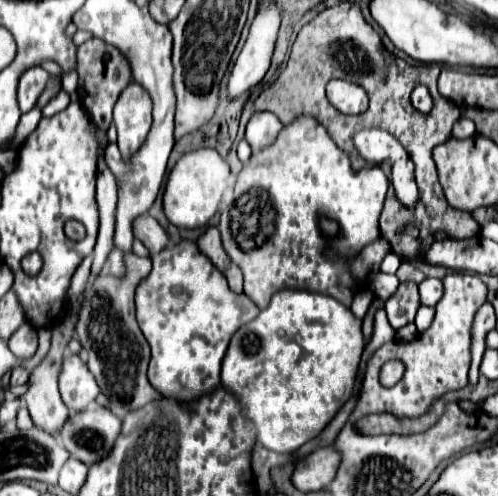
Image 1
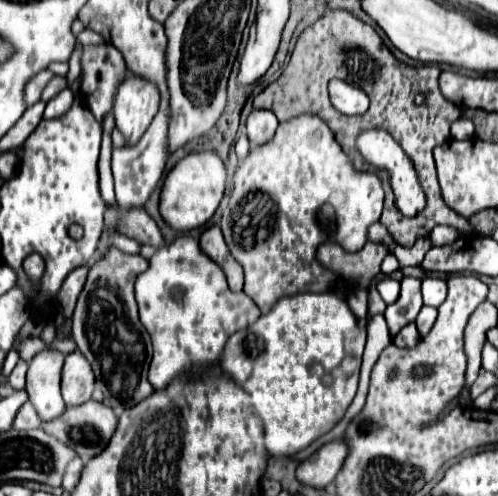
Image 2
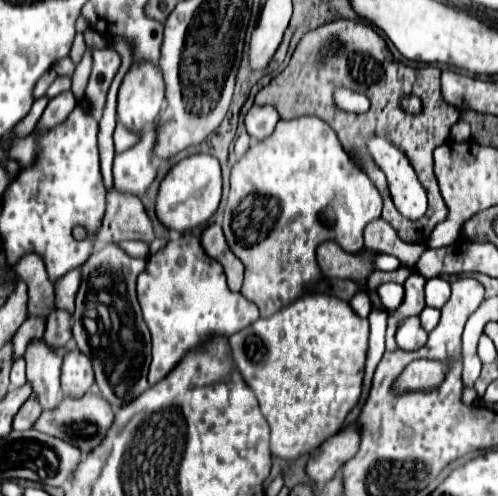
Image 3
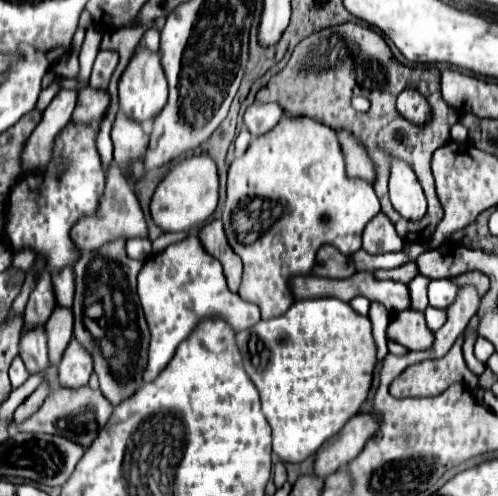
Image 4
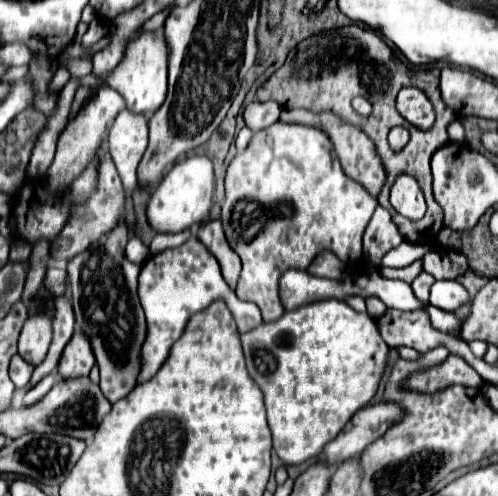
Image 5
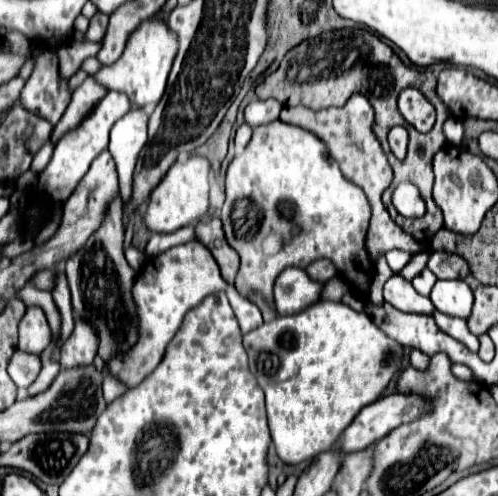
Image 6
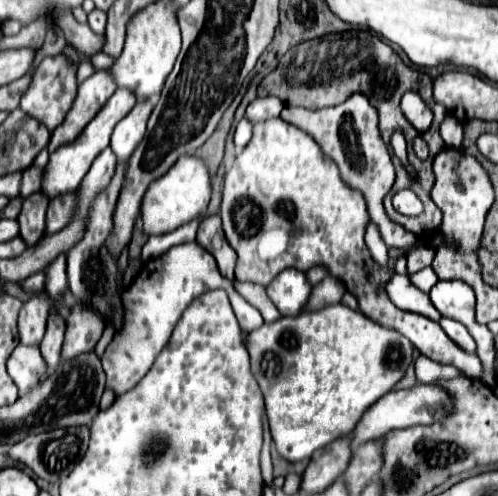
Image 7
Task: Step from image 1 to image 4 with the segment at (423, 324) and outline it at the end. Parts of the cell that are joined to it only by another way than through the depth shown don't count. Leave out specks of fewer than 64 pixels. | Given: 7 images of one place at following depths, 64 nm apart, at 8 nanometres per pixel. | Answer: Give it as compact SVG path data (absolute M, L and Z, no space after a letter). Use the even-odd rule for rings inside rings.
M428 306L426 310L424 310L424 314L426 314L426 324L428 324L428 328L430 330L440 330L442 326L444 326L444 320L446 320L446 310L440 310L440 308L432 308L432 306Z

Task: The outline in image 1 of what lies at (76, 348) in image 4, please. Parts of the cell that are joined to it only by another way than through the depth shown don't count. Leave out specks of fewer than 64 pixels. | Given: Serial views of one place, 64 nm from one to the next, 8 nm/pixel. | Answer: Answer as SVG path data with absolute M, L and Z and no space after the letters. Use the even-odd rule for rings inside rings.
M78 354L66 356L60 372L60 394L70 412L86 410L100 394L98 384Z

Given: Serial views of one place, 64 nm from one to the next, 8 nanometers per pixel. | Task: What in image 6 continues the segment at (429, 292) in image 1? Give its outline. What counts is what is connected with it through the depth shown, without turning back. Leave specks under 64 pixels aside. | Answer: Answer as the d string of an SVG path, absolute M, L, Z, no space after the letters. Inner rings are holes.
M438 280L430 292L436 310L468 320L474 304L472 288L464 280Z

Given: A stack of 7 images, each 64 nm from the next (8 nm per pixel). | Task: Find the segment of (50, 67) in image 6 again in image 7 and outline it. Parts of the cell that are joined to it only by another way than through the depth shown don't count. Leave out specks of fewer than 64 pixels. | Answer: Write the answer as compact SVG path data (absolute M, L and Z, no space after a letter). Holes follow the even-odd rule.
M64 54L44 58L38 64L38 68L34 70L32 84L30 84L28 92L22 96L20 108L28 116L40 120L40 124L44 124L50 132L54 132L64 122L64 116L68 114L68 108L72 108L72 100L76 100L76 88L78 88L76 70L78 70L78 62L70 62Z

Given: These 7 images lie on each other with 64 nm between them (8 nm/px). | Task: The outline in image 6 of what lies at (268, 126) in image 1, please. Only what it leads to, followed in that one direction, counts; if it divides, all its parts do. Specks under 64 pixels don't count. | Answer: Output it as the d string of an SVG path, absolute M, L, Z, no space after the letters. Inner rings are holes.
M268 98L264 102L262 100L254 100L254 102L250 102L246 106L244 116L246 116L246 122L252 128L256 128L260 124L268 124L268 122L276 120L278 114L280 114L280 110L282 110L282 104L278 100L274 100L274 98Z

